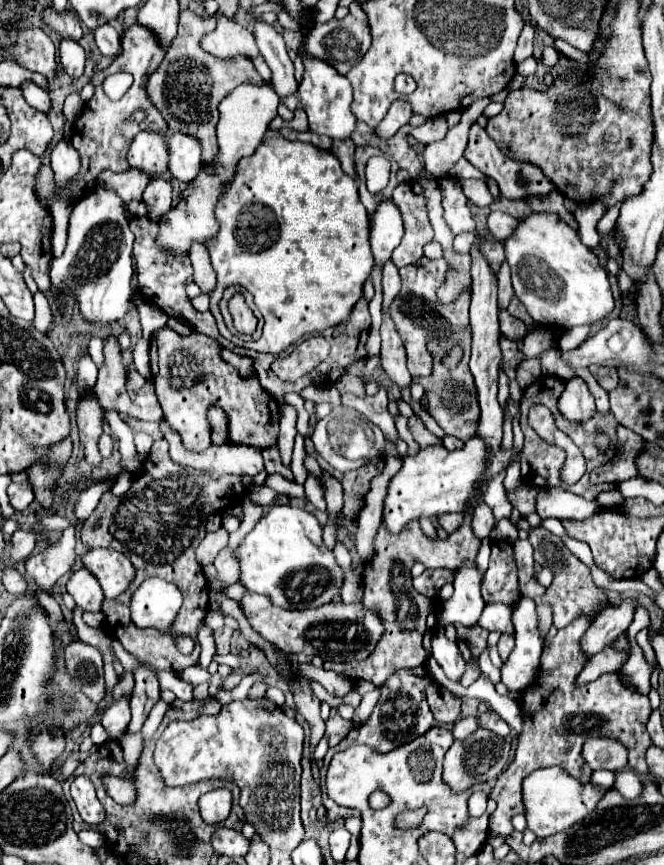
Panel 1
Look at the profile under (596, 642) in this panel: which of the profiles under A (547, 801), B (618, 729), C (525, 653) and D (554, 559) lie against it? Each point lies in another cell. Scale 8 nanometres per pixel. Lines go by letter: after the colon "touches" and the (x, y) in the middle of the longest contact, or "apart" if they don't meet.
A: apart
B: touches (581, 637)
C: apart
D: touches (599, 613)

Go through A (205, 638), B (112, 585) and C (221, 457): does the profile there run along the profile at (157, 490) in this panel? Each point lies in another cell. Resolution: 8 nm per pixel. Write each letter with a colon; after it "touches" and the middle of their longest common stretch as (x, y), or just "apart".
A: touches (197, 630)
B: touches (123, 555)
C: touches (196, 469)

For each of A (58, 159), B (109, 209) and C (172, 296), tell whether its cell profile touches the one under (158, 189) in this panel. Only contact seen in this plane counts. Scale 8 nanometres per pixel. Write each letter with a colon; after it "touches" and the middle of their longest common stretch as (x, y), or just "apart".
A: apart
B: apart
C: touches (151, 220)

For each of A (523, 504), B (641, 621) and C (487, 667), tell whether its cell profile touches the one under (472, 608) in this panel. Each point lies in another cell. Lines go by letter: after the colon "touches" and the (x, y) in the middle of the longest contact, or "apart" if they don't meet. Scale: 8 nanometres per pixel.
A: apart
B: apart
C: apart

